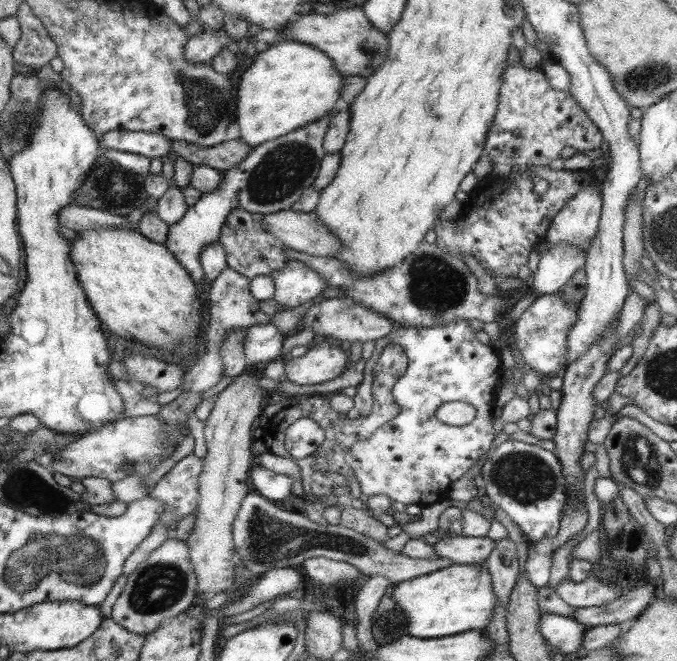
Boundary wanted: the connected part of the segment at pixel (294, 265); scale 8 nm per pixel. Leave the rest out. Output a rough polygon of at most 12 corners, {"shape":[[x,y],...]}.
{"shape":[[301,261],[270,276],[272,299],[291,309],[315,298],[326,281]]}

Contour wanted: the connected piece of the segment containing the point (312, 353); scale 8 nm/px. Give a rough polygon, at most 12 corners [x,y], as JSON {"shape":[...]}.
{"shape":[[329,340],[284,359],[283,376],[299,386],[327,382],[348,368]]}

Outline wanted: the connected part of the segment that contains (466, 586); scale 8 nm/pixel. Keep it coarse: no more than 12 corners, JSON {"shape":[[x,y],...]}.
{"shape":[[452,564],[395,583],[407,635],[487,627],[489,570]]}

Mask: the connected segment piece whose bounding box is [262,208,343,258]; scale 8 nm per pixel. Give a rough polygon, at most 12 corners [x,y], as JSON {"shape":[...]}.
{"shape":[[290,208],[262,224],[287,249],[332,258],[341,240],[315,212]]}

